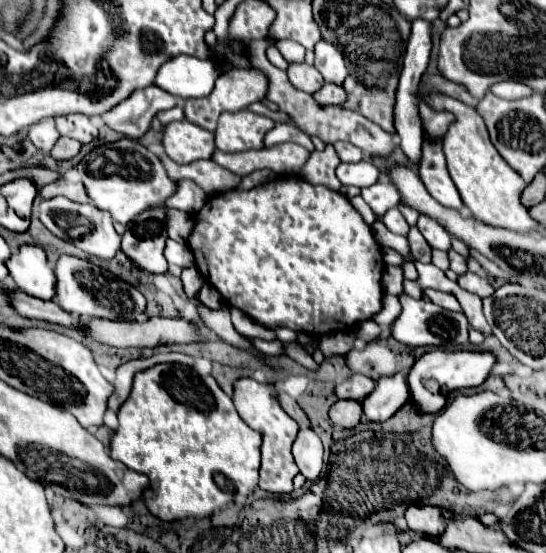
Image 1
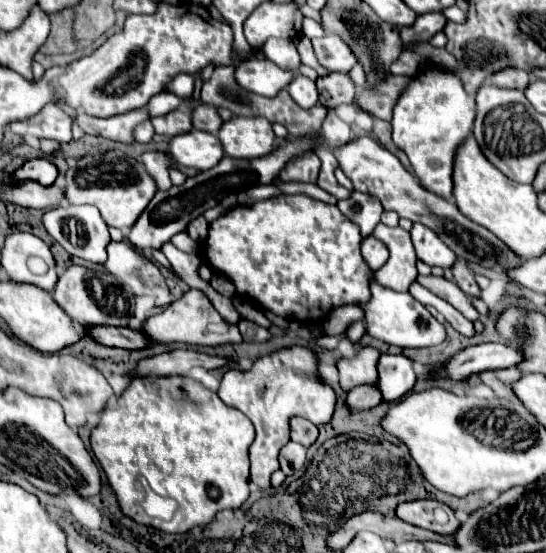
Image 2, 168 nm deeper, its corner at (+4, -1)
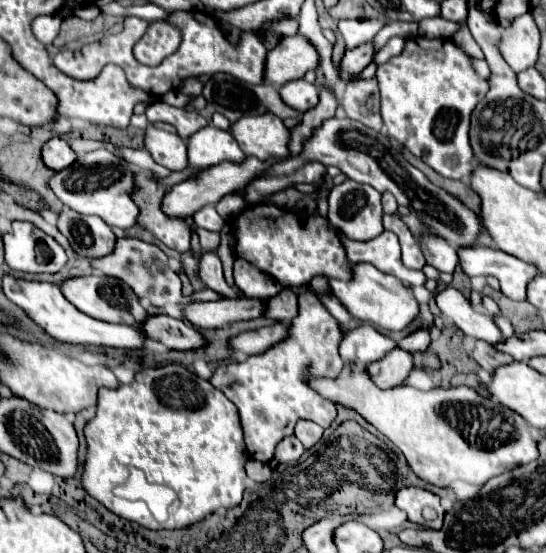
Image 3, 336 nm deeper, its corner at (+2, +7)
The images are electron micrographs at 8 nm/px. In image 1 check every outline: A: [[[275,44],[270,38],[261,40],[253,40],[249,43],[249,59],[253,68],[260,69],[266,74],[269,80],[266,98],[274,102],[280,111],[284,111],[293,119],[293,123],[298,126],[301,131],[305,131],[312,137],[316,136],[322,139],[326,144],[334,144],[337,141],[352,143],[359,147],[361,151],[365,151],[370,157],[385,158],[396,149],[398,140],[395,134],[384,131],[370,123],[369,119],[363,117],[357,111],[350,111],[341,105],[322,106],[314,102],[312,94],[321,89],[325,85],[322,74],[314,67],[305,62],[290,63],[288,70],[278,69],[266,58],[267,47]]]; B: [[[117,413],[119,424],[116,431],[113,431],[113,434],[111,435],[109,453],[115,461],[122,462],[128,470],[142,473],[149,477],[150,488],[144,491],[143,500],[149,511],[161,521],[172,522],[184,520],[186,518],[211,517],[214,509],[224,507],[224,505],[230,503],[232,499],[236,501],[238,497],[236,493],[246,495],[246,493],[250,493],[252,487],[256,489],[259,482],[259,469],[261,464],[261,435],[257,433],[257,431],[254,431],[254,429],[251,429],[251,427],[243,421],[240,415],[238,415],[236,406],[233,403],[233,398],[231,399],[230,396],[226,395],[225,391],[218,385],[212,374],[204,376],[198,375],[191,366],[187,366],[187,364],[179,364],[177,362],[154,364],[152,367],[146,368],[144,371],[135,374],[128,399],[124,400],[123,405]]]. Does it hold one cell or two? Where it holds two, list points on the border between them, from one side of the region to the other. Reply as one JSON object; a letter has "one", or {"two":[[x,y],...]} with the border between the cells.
{"A":{"two":[[287,71],[287,78],[296,87],[311,94]]},"B":"one"}

